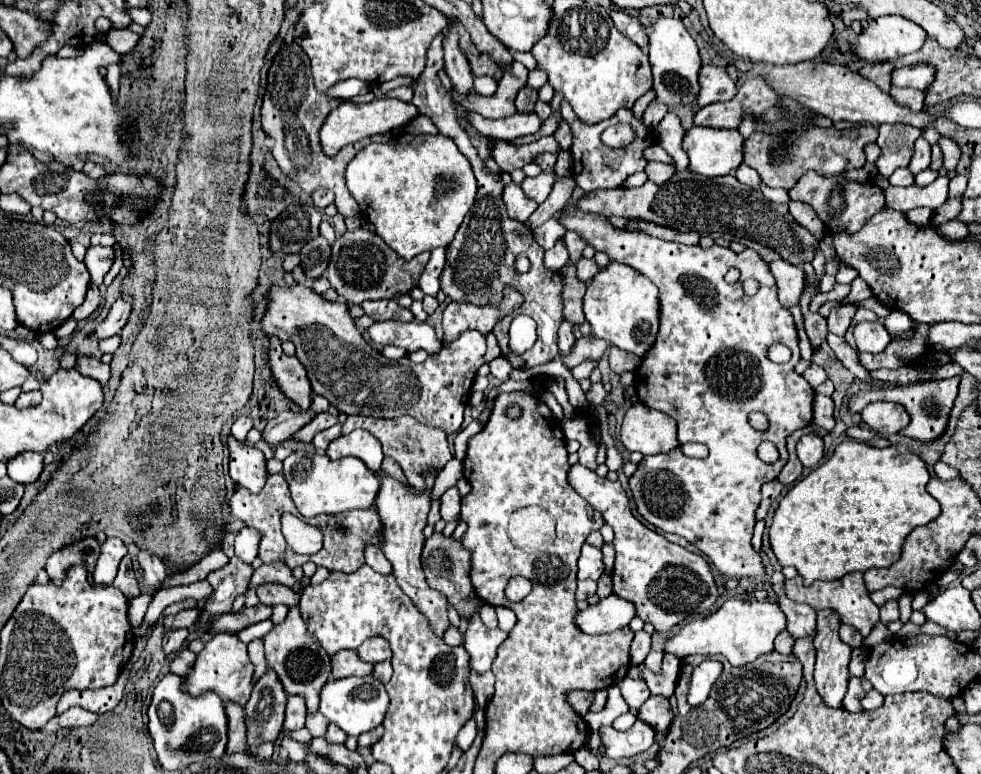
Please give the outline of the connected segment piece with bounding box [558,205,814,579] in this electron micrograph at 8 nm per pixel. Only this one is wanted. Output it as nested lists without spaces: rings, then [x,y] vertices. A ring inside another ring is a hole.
[[[566,205],[560,211],[558,221],[564,225],[564,229],[578,233],[578,237],[586,245],[594,247],[594,251],[604,251],[610,257],[610,261],[630,265],[660,289],[660,331],[654,347],[646,353],[646,357],[634,373],[636,395],[644,405],[676,419],[680,445],[694,441],[704,443],[710,451],[706,459],[686,457],[680,447],[676,447],[670,453],[644,457],[638,465],[638,471],[630,477],[630,489],[636,499],[638,513],[654,527],[664,529],[668,533],[676,533],[694,547],[698,547],[724,575],[738,579],[766,575],[760,555],[750,545],[752,531],[756,525],[754,513],[760,503],[760,487],[776,479],[780,469],[786,465],[786,437],[796,429],[808,427],[812,423],[814,403],[814,389],[802,375],[794,373],[794,365],[800,361],[798,333],[790,311],[778,303],[776,283],[766,261],[762,261],[754,249],[734,253],[732,249],[718,245],[712,245],[710,249],[702,249],[698,245],[688,247],[668,243],[640,231],[616,229],[604,215],[584,213],[574,205]],[[730,267],[736,267],[740,271],[740,281],[734,285],[728,285],[724,281],[724,275]],[[750,277],[760,281],[760,289],[756,295],[746,297],[742,291],[742,281]],[[774,343],[784,343],[786,347],[790,347],[792,359],[788,363],[778,365],[766,357],[768,347]],[[750,411],[760,411],[770,419],[768,431],[760,433],[750,427]],[[762,439],[770,439],[776,445],[780,453],[780,459],[776,463],[766,465],[756,457],[756,447]]]

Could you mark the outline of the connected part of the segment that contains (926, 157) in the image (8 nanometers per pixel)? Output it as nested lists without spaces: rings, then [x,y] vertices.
[[[918,137],[916,139],[916,151],[914,151],[914,157],[912,157],[908,167],[916,175],[922,169],[926,169],[928,165],[930,165],[930,143],[924,137]]]

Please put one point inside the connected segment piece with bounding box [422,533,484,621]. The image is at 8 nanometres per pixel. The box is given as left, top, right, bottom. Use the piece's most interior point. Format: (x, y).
(446, 563)

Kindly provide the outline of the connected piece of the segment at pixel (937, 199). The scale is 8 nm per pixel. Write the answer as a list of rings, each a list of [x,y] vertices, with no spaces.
[[[940,175],[934,183],[926,187],[918,187],[918,185],[892,187],[890,185],[884,193],[886,193],[886,205],[902,213],[908,213],[910,209],[916,209],[916,207],[936,209],[948,199],[948,179],[946,175]]]

